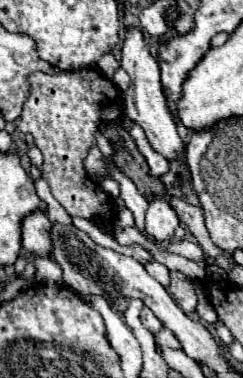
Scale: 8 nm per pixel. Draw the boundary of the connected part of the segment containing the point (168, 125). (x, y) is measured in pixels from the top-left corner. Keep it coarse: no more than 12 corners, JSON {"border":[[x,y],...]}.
{"border":[[130,29],[120,65],[130,75],[124,115],[152,149],[184,161],[160,83],[142,31]]}

